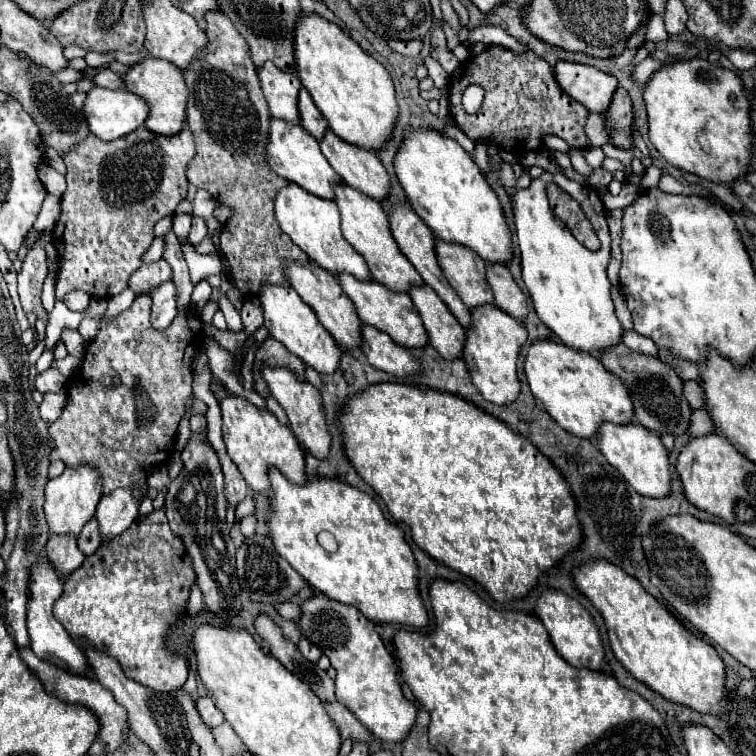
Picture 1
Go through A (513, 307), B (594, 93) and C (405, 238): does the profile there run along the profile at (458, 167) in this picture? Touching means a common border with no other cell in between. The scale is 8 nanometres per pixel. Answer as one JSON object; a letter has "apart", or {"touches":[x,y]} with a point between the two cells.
{"A":{"touches":[497,263]},"B":"apart","C":{"touches":[422,221]}}

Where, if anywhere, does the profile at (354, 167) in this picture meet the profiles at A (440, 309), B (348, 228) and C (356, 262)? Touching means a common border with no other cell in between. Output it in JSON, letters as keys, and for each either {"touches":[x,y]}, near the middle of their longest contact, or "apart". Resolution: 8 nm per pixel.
{"A":"apart","B":{"touches":[362,193]},"C":"apart"}

